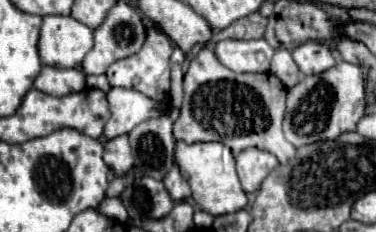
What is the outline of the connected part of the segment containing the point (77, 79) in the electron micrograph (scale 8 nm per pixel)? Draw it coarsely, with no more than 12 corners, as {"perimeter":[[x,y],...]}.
{"perimeter":[[44,65],[34,81],[42,93],[82,91],[86,75],[78,69]]}

